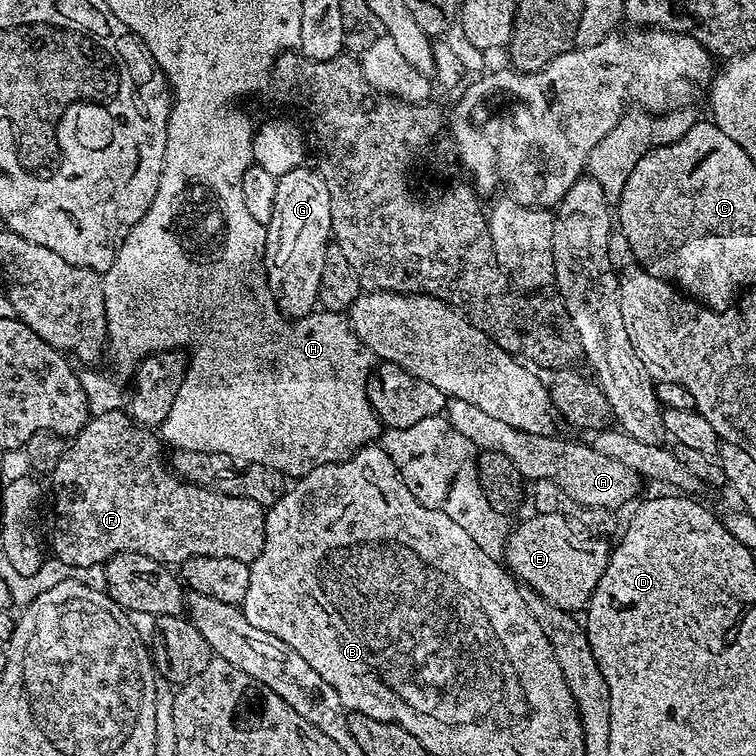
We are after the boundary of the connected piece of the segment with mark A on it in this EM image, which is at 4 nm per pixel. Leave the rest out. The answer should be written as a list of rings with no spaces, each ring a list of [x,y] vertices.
[[[461,400],[447,401],[446,419],[454,426],[454,430],[458,430],[458,434],[462,434],[462,438],[466,438],[480,452],[506,454],[506,458],[518,466],[525,481],[554,482],[554,486],[562,486],[562,490],[566,490],[566,494],[570,494],[570,498],[574,498],[574,502],[583,508],[620,510],[623,504],[631,505],[641,495],[642,477],[639,473],[625,463],[618,462],[618,458],[606,458],[606,454],[598,454],[591,443],[560,440],[559,435],[526,434],[526,430],[518,430],[499,418],[490,418],[490,414],[478,410],[478,406],[470,406],[470,402]]]

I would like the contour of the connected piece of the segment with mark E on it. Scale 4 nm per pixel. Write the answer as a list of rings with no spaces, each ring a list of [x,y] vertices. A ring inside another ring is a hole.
[[[532,514],[529,520],[522,521],[517,528],[515,525],[509,531],[508,540],[504,543],[503,563],[524,588],[533,588],[546,603],[561,608],[563,612],[579,613],[579,608],[580,611],[587,609],[588,599],[609,564],[612,549],[605,537],[594,536],[587,539],[579,534],[584,535],[577,531],[569,517],[558,514]]]

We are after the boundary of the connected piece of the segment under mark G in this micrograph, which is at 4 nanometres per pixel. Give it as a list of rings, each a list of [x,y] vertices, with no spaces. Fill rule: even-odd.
[[[301,166],[278,177],[276,193],[272,196],[272,217],[266,220],[266,278],[276,305],[288,318],[308,316],[317,311],[322,265],[326,263],[326,250],[332,240],[330,190],[326,190],[322,174],[315,167],[308,167]]]

